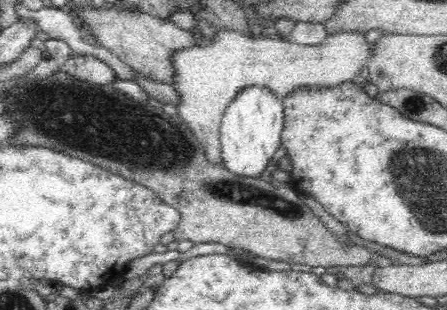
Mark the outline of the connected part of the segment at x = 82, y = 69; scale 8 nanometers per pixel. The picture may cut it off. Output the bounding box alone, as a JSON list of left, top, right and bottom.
[60,54,117,85]

